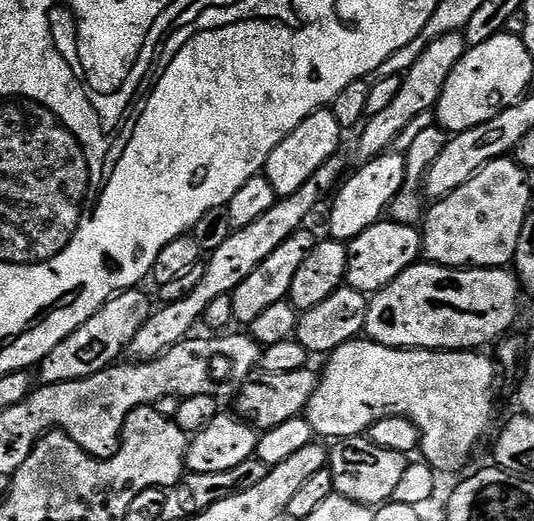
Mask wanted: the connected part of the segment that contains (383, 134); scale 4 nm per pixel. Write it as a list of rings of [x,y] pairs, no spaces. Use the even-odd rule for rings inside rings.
[[[449,33],[442,35],[432,43],[428,43],[428,48],[420,54],[420,59],[412,63],[412,67],[402,77],[400,91],[392,98],[392,103],[380,111],[380,115],[369,118],[361,126],[358,137],[358,161],[365,163],[373,157],[380,156],[381,153],[387,152],[390,145],[413,121],[418,121],[426,112],[437,110],[438,100],[444,91],[444,83],[448,83],[448,75],[460,63],[460,59],[466,53],[468,44],[462,33]],[[362,133],[362,134],[361,134]]]

